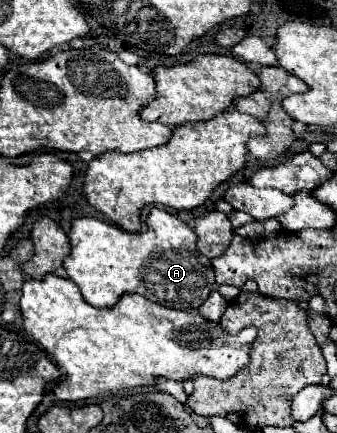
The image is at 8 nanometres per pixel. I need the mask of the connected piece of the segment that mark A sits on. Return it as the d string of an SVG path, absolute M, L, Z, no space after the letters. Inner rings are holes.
M151 208L143 232L135 232L135 234L125 232L97 218L77 218L73 220L69 240L71 240L71 256L65 260L63 266L69 278L79 286L85 300L95 308L111 308L119 302L123 294L131 292L131 294L141 294L147 300L153 300L167 308L197 310L217 286L211 260L203 256L197 248L197 240L199 240L197 234L183 220L159 208Z

